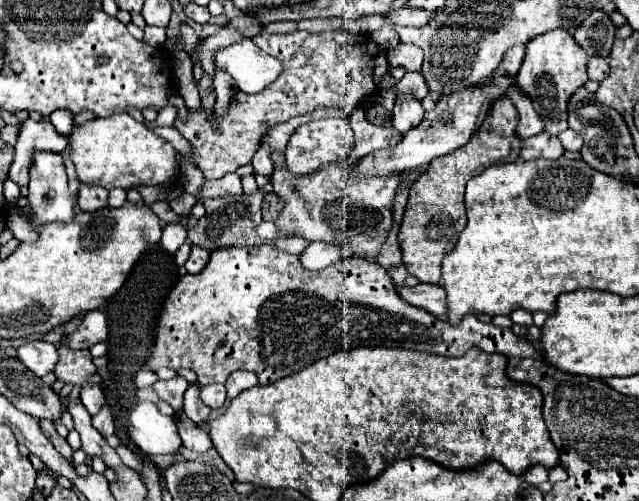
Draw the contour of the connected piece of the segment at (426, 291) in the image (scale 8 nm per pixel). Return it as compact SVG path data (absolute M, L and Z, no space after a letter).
M418 283L416 287L398 287L396 289L400 299L404 299L406 303L420 307L436 317L446 315L446 291L440 285L426 285L426 283Z

